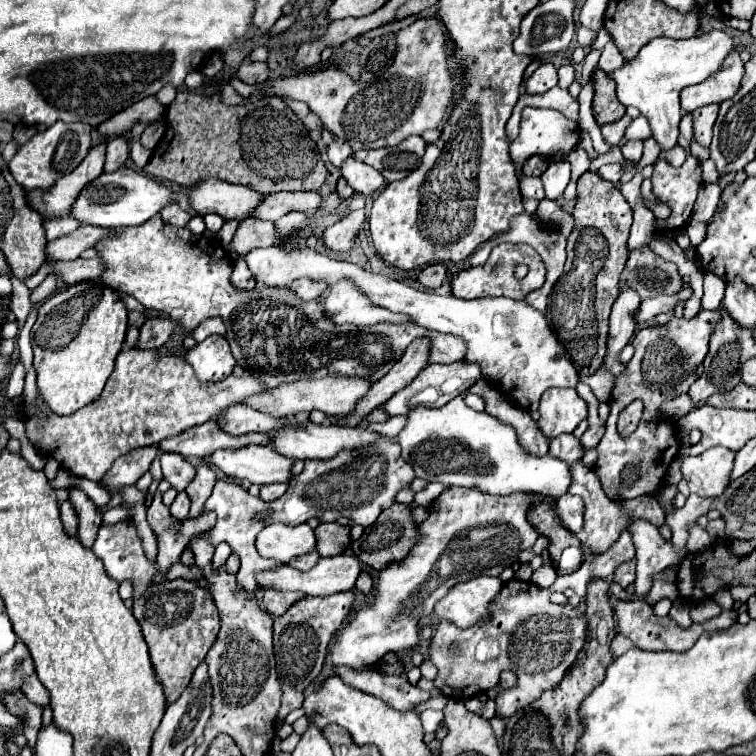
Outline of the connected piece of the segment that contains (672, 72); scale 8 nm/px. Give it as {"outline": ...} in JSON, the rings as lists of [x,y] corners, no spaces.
{"outline":[[[710,30],[700,36],[674,40],[654,38],[650,40],[634,60],[626,62],[620,70],[612,72],[618,86],[618,100],[624,106],[636,106],[650,122],[652,138],[658,142],[662,152],[672,150],[678,144],[678,126],[682,120],[680,92],[686,86],[700,84],[722,70],[726,56],[736,50],[736,36],[724,30]]]}

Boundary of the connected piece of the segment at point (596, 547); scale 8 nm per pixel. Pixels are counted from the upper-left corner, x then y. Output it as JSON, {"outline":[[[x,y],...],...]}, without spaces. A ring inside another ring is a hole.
{"outline":[[[582,460],[570,464],[570,474],[572,474],[572,484],[568,488],[570,494],[578,494],[584,498],[586,504],[586,512],[584,512],[584,532],[586,532],[586,546],[590,550],[590,554],[600,554],[604,550],[610,548],[610,544],[616,542],[616,538],[620,536],[620,532],[632,524],[634,520],[648,520],[654,526],[662,526],[664,524],[664,510],[660,508],[656,496],[642,496],[642,498],[634,498],[634,500],[622,500],[622,504],[614,504],[610,502],[610,498],[606,498],[598,476],[594,474],[592,468],[584,466]]]}

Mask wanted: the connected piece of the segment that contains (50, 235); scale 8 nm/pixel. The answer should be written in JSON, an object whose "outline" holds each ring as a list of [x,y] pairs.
{"outline":[[[64,216],[64,218],[56,218],[56,220],[44,220],[44,228],[46,228],[46,238],[54,240],[66,234],[72,234],[74,228],[78,228],[80,222],[76,222],[76,218]]]}

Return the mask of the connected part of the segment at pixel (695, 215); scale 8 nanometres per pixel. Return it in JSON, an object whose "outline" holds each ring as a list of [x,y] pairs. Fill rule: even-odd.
{"outline":[[[710,182],[710,184],[702,184],[698,200],[694,204],[694,212],[692,212],[692,220],[696,222],[708,222],[718,206],[720,200],[720,184],[718,182]]]}

